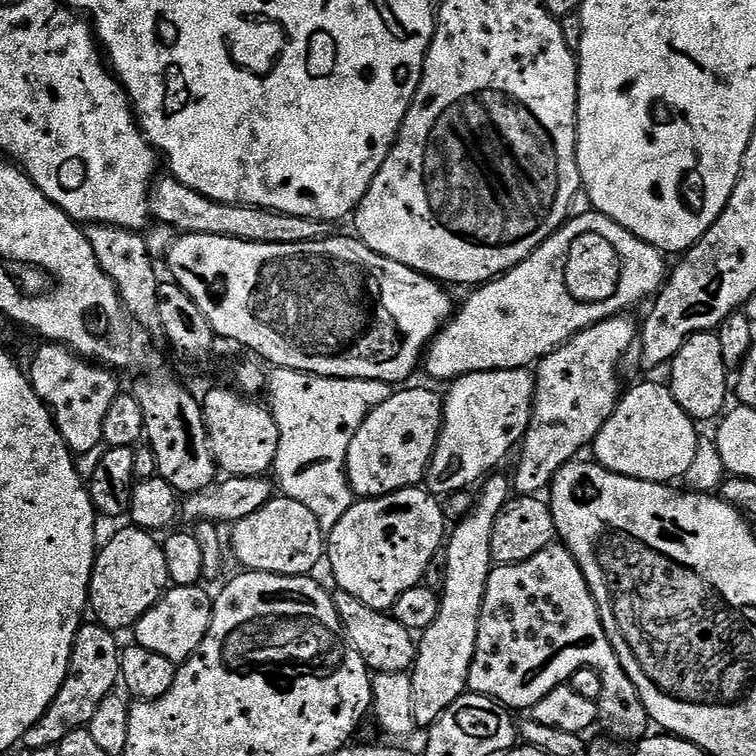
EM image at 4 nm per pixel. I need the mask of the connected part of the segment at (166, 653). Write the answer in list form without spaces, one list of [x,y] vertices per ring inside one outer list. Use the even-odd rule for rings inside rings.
[[[204,586],[169,587],[163,598],[153,608],[146,610],[146,614],[142,614],[142,618],[134,629],[134,635],[136,635],[134,636],[135,643],[141,644],[146,650],[154,650],[154,654],[162,654],[162,658],[166,658],[172,664],[177,666],[183,664],[184,661],[196,653],[198,646],[202,646],[202,638],[206,638],[206,630],[210,630],[212,601],[213,597],[210,592],[208,596]]]

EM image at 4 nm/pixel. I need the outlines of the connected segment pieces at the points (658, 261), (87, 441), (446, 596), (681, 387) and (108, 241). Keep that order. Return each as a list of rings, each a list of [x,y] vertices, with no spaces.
[[[590,210],[586,214],[582,214],[582,218],[574,218],[560,225],[554,235],[543,240],[531,254],[527,260],[523,260],[520,264],[515,264],[509,272],[496,277],[494,280],[488,281],[486,284],[479,285],[475,289],[476,292],[464,305],[455,309],[454,315],[449,319],[448,323],[437,332],[432,343],[426,349],[426,355],[422,360],[423,371],[428,371],[436,380],[444,380],[443,382],[451,382],[458,376],[469,376],[471,372],[492,372],[495,368],[528,368],[539,362],[543,356],[548,356],[560,344],[565,344],[574,334],[578,334],[584,328],[590,327],[592,324],[602,322],[611,316],[619,316],[625,310],[632,310],[635,304],[640,304],[644,299],[655,297],[660,291],[666,279],[666,267],[664,268],[665,257],[654,246],[650,246],[646,242],[642,242],[642,238],[638,238],[634,234],[630,234],[630,230],[626,230],[622,226],[618,226],[618,222],[614,222],[610,218],[606,218],[602,213]]]
[[[44,342],[37,347],[30,369],[32,388],[52,411],[52,420],[72,453],[94,450],[104,444],[102,422],[118,395],[116,380],[112,376],[115,375],[109,369],[85,360],[63,344]]]
[[[492,474],[483,481],[480,497],[475,497],[467,516],[455,521],[446,540],[444,556],[444,589],[439,589],[440,609],[430,626],[419,633],[416,662],[410,669],[411,702],[417,727],[431,727],[450,705],[465,693],[470,662],[478,638],[478,618],[486,582],[494,561],[491,556],[491,531],[495,519],[510,499],[510,480],[506,475]]]
[[[715,331],[692,333],[671,360],[671,368],[670,387],[674,402],[678,402],[678,406],[682,406],[693,421],[715,421],[725,411],[724,399],[730,396],[730,371],[723,364],[721,343]]]
[[[90,224],[84,228],[84,236],[90,242],[98,262],[104,273],[114,282],[120,300],[129,317],[144,316],[155,313],[158,306],[158,290],[162,283],[156,277],[156,264],[148,253],[148,244],[140,232],[132,232],[129,228],[119,228],[109,224]]]

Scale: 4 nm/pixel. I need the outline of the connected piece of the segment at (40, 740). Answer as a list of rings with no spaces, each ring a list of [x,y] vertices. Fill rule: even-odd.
[[[95,622],[81,623],[78,634],[74,638],[74,646],[70,654],[70,666],[58,694],[54,694],[54,702],[26,730],[22,741],[29,753],[43,748],[54,748],[66,738],[66,734],[74,734],[80,728],[87,728],[90,718],[94,718],[102,698],[113,695],[115,684],[120,680],[121,645],[116,645],[117,637],[108,628]]]

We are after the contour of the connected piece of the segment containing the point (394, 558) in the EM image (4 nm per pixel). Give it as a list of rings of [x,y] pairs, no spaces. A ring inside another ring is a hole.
[[[421,487],[403,488],[394,494],[357,499],[342,514],[338,526],[326,536],[326,564],[332,567],[336,588],[358,598],[376,612],[388,612],[406,590],[417,587],[435,554],[443,547],[448,524],[441,501]]]

